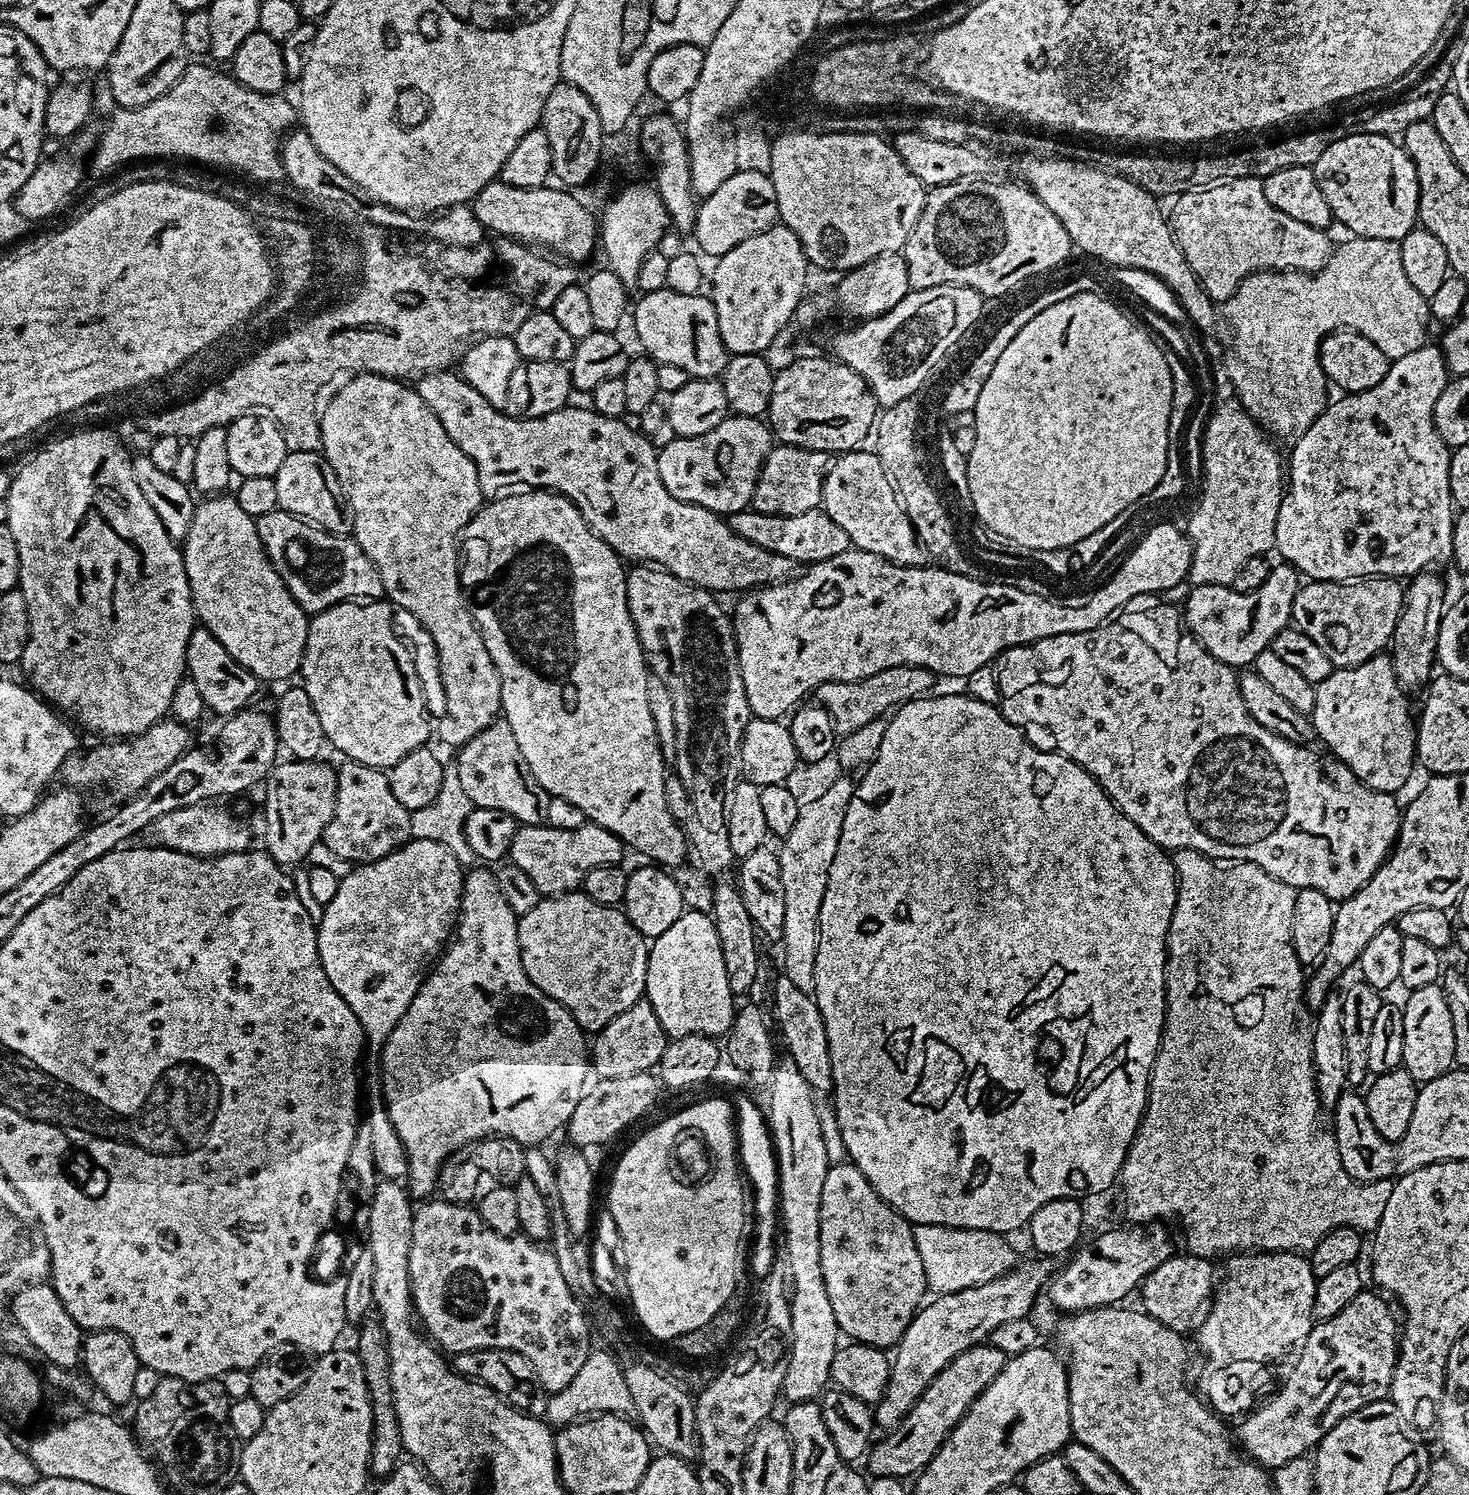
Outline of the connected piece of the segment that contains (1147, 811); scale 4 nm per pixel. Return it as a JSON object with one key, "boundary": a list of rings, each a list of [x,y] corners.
{"boundary":[[[1112,622],[1089,632],[1058,634],[1036,640],[1033,644],[1019,644],[1016,648],[1008,648],[998,660],[1000,713],[1012,724],[1041,724],[1042,727],[1048,728],[1053,742],[1056,743],[1053,744],[1055,751],[1061,752],[1063,756],[1068,756],[1074,762],[1078,762],[1078,766],[1085,768],[1104,787],[1104,792],[1116,803],[1118,810],[1122,810],[1122,814],[1126,814],[1126,818],[1130,818],[1130,822],[1134,822],[1138,830],[1142,830],[1142,834],[1146,834],[1146,838],[1153,840],[1160,848],[1193,848],[1195,852],[1200,852],[1217,862],[1256,864],[1275,880],[1281,880],[1297,890],[1320,890],[1333,902],[1349,900],[1359,888],[1366,886],[1366,882],[1370,882],[1370,878],[1388,859],[1388,853],[1392,851],[1400,835],[1402,811],[1400,812],[1399,806],[1396,805],[1397,797],[1391,792],[1376,792],[1372,788],[1367,788],[1350,769],[1343,766],[1337,767],[1338,770],[1331,780],[1324,773],[1319,758],[1311,752],[1311,747],[1284,740],[1278,734],[1266,730],[1266,726],[1258,726],[1258,722],[1250,718],[1242,702],[1237,673],[1230,665],[1223,664],[1221,660],[1211,656],[1196,641],[1195,636],[1189,634],[1180,644],[1180,660],[1174,670],[1138,672],[1138,648],[1142,654],[1144,646],[1146,644],[1134,636],[1134,630],[1121,630],[1119,623]]]}

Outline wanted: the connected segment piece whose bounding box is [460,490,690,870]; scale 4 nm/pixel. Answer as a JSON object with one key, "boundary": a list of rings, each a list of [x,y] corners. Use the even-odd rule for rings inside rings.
{"boundary":[[[520,490],[517,492],[520,492],[517,496],[504,494],[501,495],[504,496],[501,500],[496,500],[493,504],[485,503],[480,511],[472,517],[472,521],[465,526],[462,533],[462,563],[460,564],[460,586],[468,601],[468,611],[471,612],[472,619],[476,621],[480,629],[480,637],[483,638],[486,650],[490,654],[490,658],[500,675],[500,707],[502,709],[503,719],[510,722],[510,730],[514,730],[514,738],[518,738],[518,750],[522,750],[522,758],[526,758],[526,762],[532,771],[532,776],[538,778],[540,785],[548,791],[549,797],[557,796],[558,798],[566,798],[566,802],[574,802],[574,806],[581,808],[585,817],[591,823],[613,832],[615,836],[620,837],[624,841],[629,849],[637,848],[642,855],[649,856],[652,859],[649,861],[655,862],[657,865],[663,866],[668,870],[675,869],[689,859],[690,845],[681,821],[674,819],[666,806],[666,790],[664,789],[664,778],[666,775],[666,769],[664,767],[666,767],[666,761],[660,752],[660,743],[654,730],[654,718],[650,718],[650,705],[646,703],[646,682],[650,675],[650,669],[644,665],[646,653],[641,645],[640,637],[636,635],[636,625],[632,623],[632,615],[628,613],[628,595],[626,594],[628,582],[626,579],[625,565],[622,563],[621,557],[617,556],[609,544],[602,542],[602,538],[598,538],[593,534],[591,526],[584,521],[582,514],[566,497],[560,495],[558,492],[549,492],[547,490]]]}

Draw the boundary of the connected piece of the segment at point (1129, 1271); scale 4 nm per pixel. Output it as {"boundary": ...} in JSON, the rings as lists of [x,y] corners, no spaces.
{"boundary":[[[1149,1222],[1143,1226],[1124,1226],[1113,1232],[1101,1231],[1089,1244],[1083,1243],[1067,1261],[1068,1265],[1055,1273],[1046,1285],[1046,1296],[1060,1314],[1075,1314],[1091,1308],[1119,1305],[1135,1293],[1140,1283],[1162,1262],[1177,1255],[1178,1248],[1164,1222]]]}

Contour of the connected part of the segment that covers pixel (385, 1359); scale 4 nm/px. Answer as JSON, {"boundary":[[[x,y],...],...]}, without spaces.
{"boundary":[[[368,1318],[359,1325],[354,1351],[362,1366],[362,1378],[366,1382],[370,1414],[372,1415],[372,1445],[368,1455],[368,1471],[373,1477],[383,1478],[401,1463],[404,1447],[402,1446],[398,1418],[394,1410],[394,1386],[390,1386],[390,1354],[384,1341],[384,1331],[379,1319]]]}

